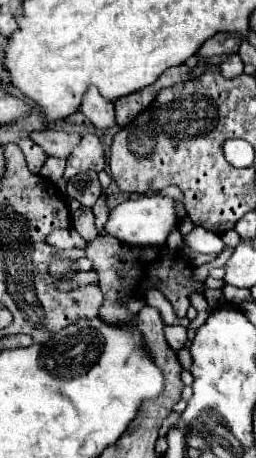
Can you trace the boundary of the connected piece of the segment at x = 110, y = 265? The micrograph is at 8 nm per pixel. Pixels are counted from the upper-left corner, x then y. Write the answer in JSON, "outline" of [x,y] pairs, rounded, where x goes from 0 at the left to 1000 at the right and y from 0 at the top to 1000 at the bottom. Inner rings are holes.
{"outline":[[[395,509],[387,517],[340,526],[332,561],[363,574],[363,592],[379,592],[387,614],[379,627],[402,635],[402,662],[387,670],[387,692],[426,710],[512,710],[527,683],[496,675],[496,653],[566,653],[582,631],[629,635],[684,675],[699,697],[723,692],[746,657],[746,640],[793,640],[801,618],[754,609],[754,579],[723,566],[715,544],[668,548],[652,535],[629,539],[527,539],[465,526],[457,517]]]}

